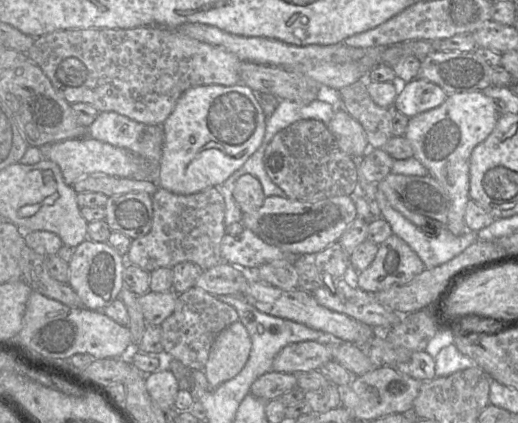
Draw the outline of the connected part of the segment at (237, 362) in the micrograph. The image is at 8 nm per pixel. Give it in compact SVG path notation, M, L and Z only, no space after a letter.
M240 320L223 329L215 338L203 369L208 391L234 378L246 364L251 348L250 335Z

